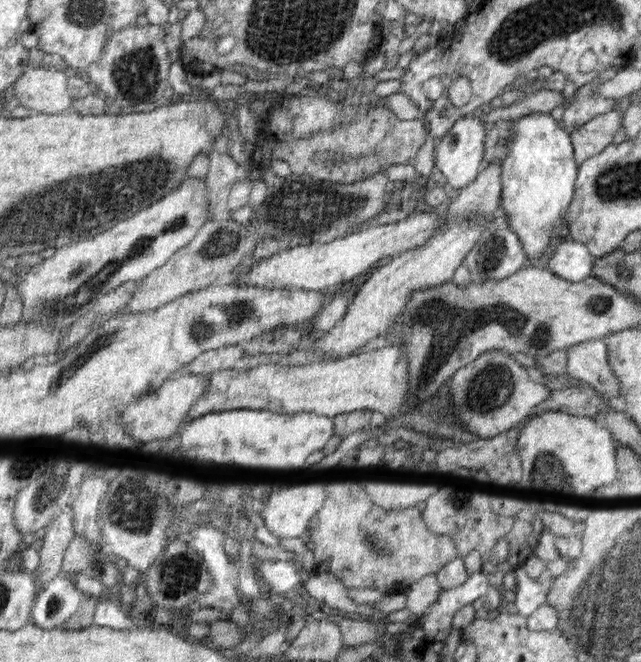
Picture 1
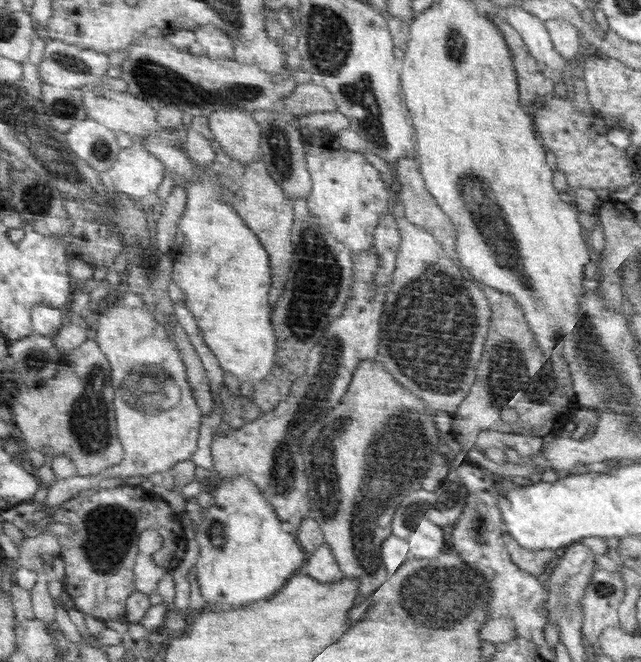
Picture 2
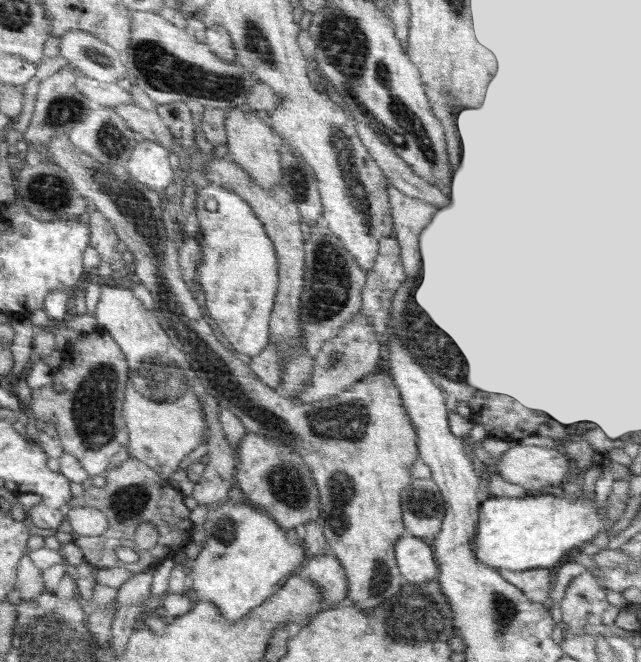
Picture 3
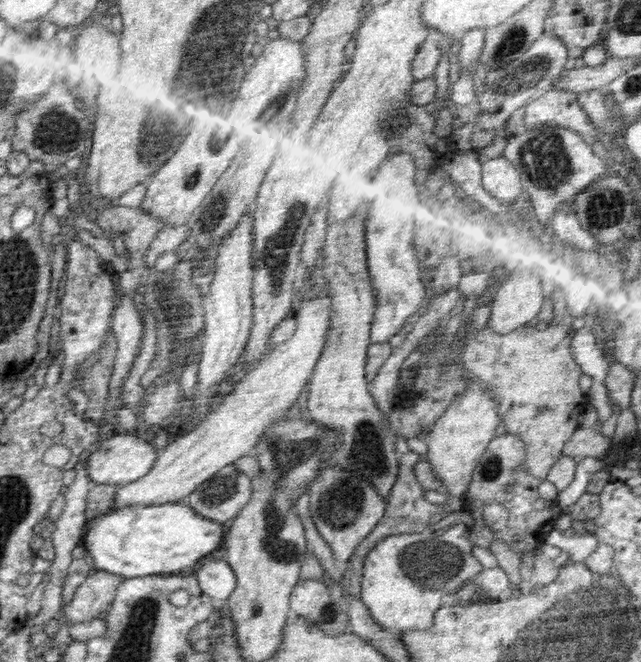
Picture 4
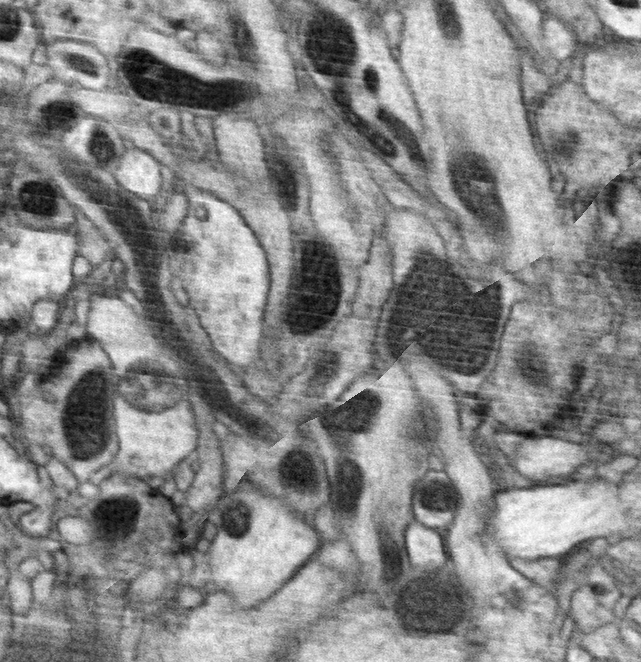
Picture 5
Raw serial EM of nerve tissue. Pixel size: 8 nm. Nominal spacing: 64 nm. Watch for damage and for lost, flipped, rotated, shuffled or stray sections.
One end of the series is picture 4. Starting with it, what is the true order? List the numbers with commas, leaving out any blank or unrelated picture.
4, 1, 3, 5, 2

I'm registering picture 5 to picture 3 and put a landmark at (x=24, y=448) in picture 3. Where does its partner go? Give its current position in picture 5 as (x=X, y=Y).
(x=14, y=457)

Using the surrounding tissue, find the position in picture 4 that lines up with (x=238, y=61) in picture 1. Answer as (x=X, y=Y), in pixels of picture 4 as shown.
(x=38, y=232)

